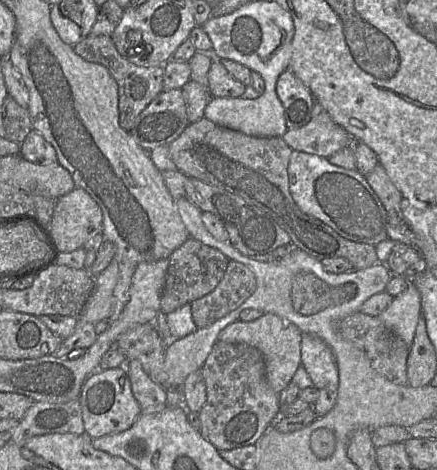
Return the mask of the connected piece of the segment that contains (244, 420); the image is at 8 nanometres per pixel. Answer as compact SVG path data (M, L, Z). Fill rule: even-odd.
M218 340L201 368L201 374L207 397L198 413L200 433L218 451L255 444L276 417L281 417L279 394L267 383L265 361L257 348Z

